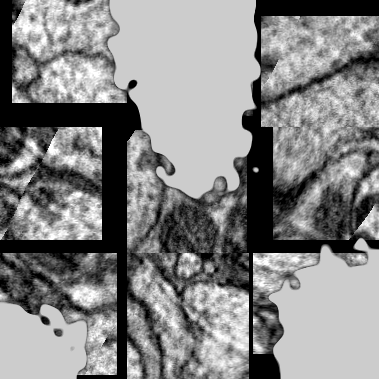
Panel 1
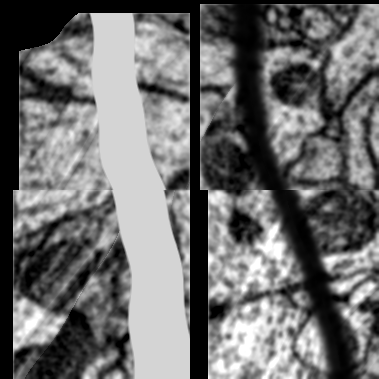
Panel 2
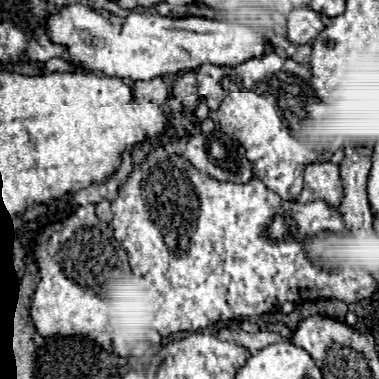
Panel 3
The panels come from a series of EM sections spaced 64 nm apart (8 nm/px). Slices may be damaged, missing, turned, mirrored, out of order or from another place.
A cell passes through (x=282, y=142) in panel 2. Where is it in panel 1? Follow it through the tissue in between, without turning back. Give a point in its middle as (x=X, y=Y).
(x=233, y=323)

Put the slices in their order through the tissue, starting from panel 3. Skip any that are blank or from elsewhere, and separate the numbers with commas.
3, 2, 1

